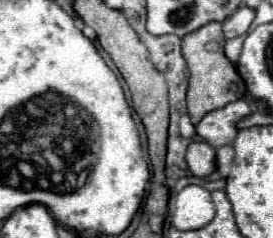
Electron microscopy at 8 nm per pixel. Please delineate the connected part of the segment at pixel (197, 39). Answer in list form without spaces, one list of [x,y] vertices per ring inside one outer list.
[[[209,22],[201,26],[195,32],[189,32],[183,36],[181,46],[183,46],[183,58],[189,68],[189,88],[187,88],[187,110],[191,116],[193,124],[199,124],[199,120],[217,108],[223,108],[225,104],[239,100],[245,96],[245,86],[241,84],[241,76],[237,74],[235,66],[229,62],[229,58],[223,52],[223,30],[219,22]]]

